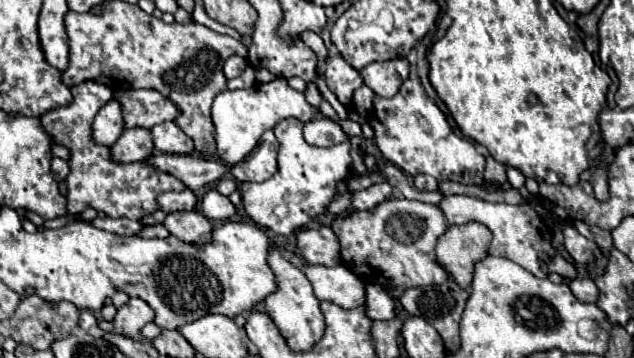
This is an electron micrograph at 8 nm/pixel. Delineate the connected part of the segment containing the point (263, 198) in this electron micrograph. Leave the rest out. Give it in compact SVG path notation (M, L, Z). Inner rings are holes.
M293 117L277 123L273 133L281 143L277 173L263 183L243 183L241 197L247 215L259 227L269 229L277 235L291 235L329 207L335 185L349 175L351 147L349 143L339 143L333 147L307 145L301 135L301 121Z

